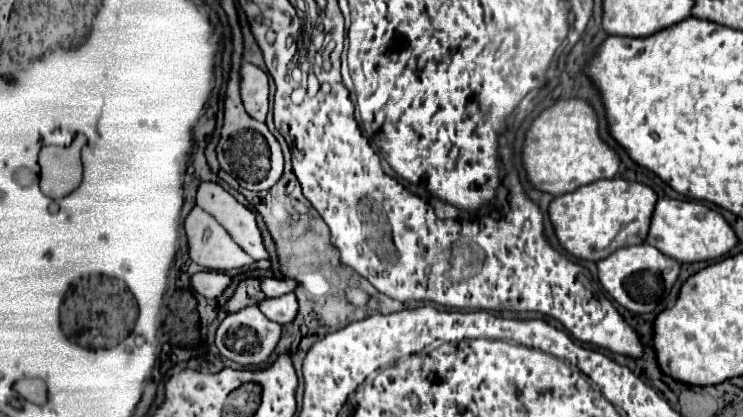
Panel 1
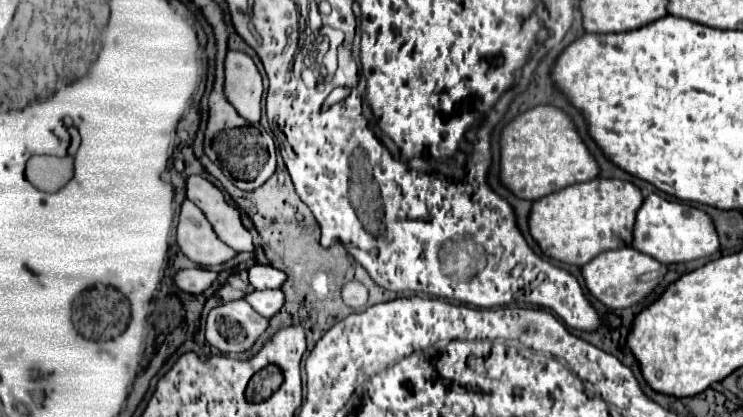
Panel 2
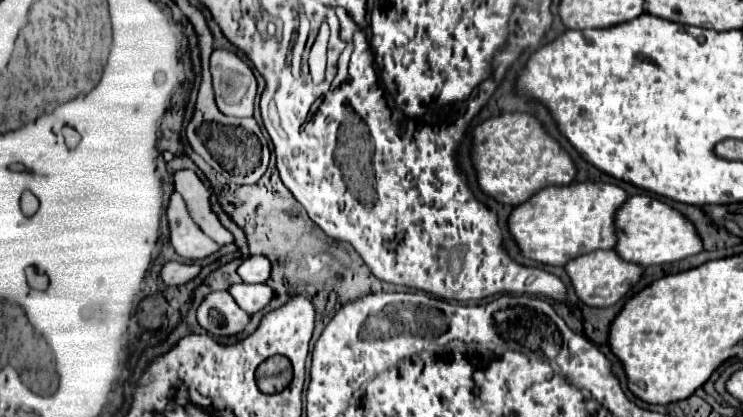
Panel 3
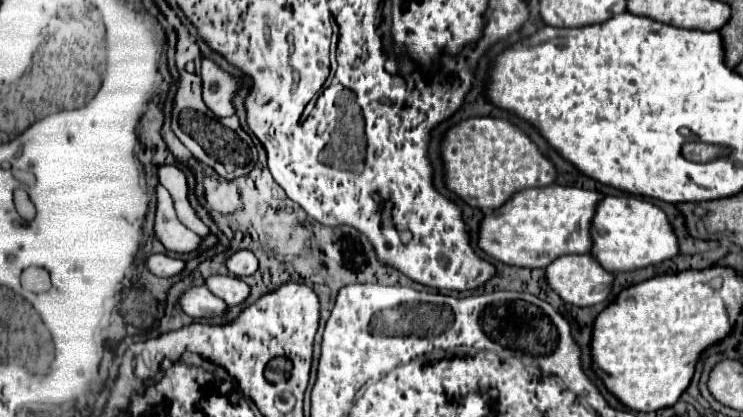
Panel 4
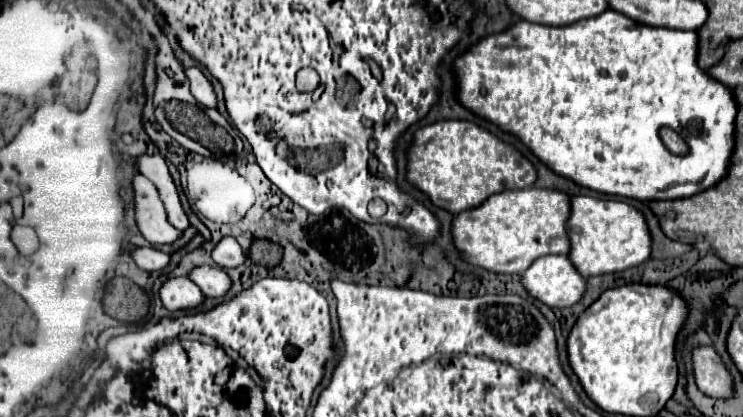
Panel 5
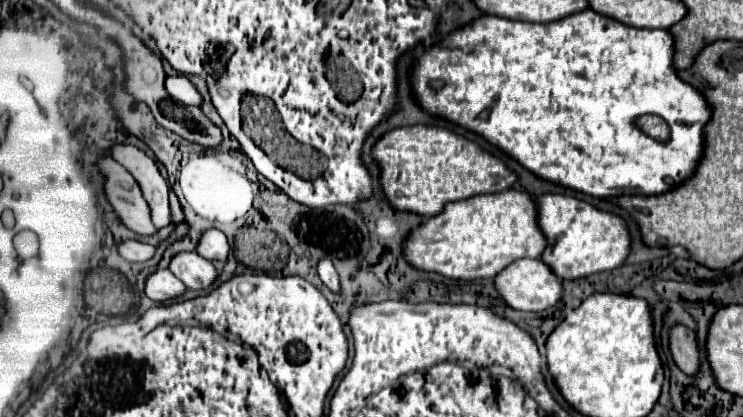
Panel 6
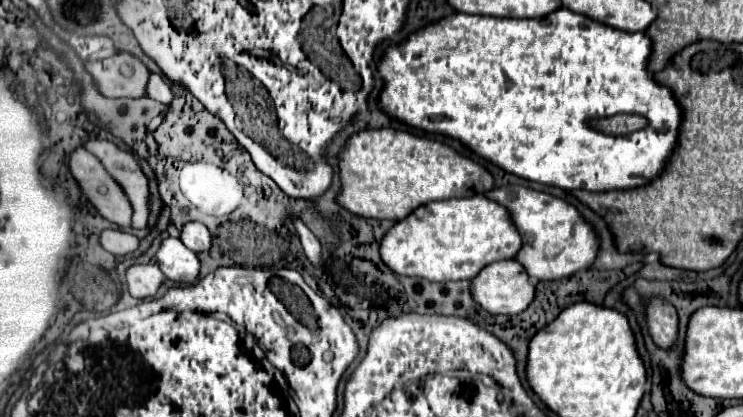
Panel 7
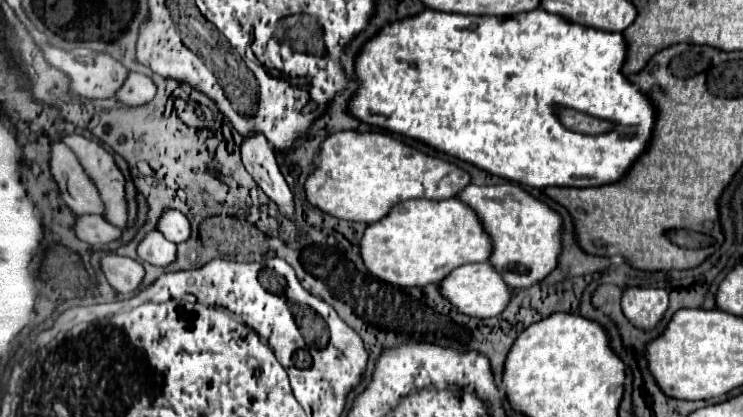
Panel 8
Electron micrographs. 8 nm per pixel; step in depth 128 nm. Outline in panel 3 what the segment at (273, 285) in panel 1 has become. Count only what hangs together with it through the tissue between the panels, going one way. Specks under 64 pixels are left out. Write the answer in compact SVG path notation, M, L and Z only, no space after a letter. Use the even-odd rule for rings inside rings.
M250 256L240 264L238 274L248 284L264 284L272 274L272 264L264 256Z

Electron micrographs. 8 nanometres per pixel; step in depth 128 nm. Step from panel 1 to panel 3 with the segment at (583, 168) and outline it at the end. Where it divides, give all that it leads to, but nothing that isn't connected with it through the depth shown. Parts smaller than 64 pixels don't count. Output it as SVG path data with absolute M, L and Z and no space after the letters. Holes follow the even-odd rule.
M512 112L490 118L474 128L474 166L480 188L502 204L524 204L532 194L552 184L570 184L576 178L576 164L570 154L546 134L544 124L528 112Z

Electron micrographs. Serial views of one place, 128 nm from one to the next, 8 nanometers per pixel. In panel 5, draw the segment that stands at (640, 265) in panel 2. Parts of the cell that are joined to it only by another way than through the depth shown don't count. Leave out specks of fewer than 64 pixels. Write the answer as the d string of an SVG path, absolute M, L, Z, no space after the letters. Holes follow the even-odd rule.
M542 256L524 274L524 288L540 302L566 308L578 304L588 288L588 280L576 272L568 256Z

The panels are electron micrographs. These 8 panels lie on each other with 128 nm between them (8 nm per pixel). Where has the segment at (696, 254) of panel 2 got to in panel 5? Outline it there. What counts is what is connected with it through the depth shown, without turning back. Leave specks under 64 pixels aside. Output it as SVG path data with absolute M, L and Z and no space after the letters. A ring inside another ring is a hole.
M572 196L572 216L568 220L568 236L572 242L570 260L582 276L600 276L622 272L652 256L652 234L644 214L632 204L620 200L598 200L592 196Z

